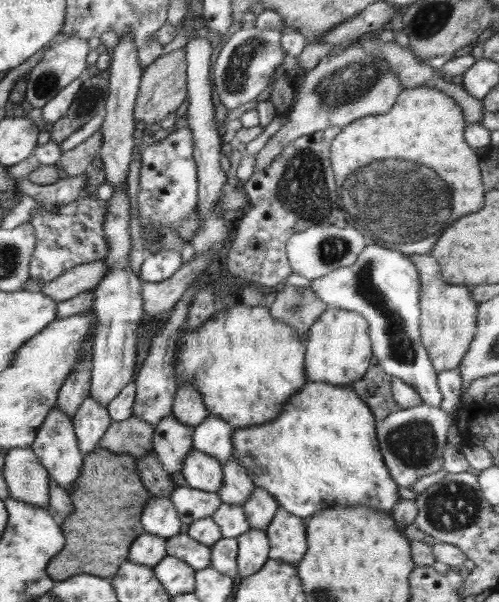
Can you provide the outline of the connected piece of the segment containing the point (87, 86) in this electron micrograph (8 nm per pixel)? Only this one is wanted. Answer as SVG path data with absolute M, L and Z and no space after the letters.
M109 69L98 73L96 76L87 76L77 92L76 100L72 107L61 120L57 120L51 129L51 141L62 143L81 126L97 115L104 114L104 107L110 95Z

